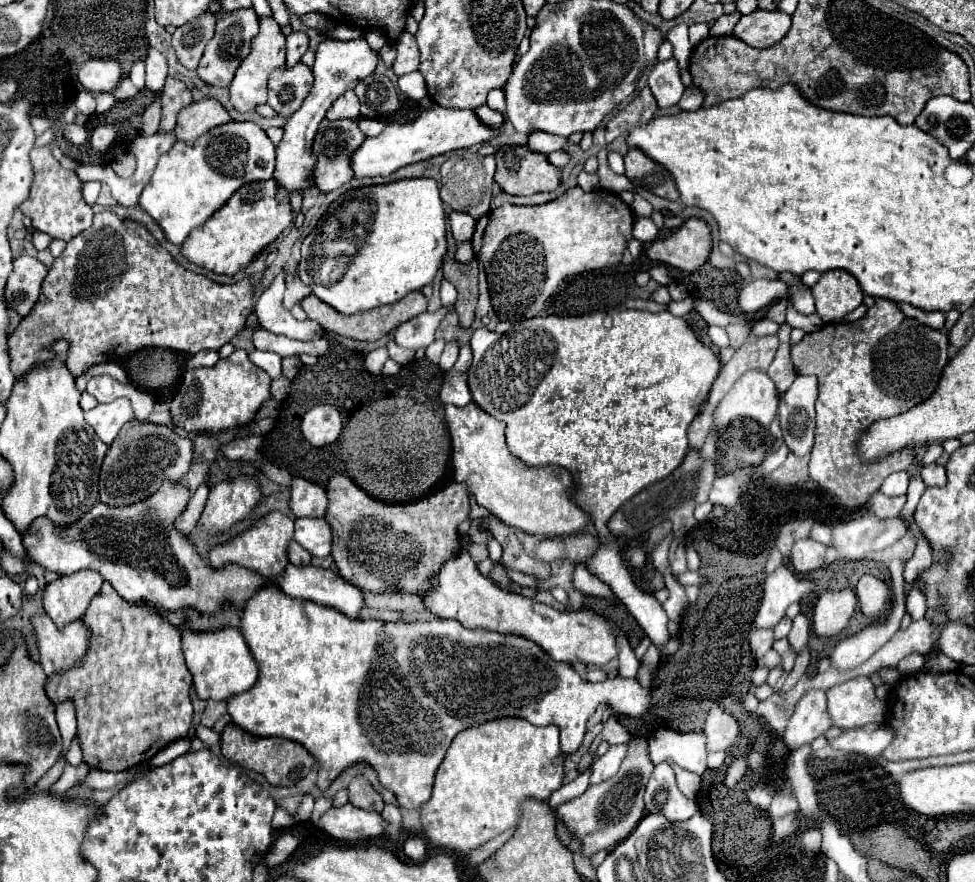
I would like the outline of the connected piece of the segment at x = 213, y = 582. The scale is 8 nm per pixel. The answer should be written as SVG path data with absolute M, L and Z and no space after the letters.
M165 482L165 486L137 506L113 508L99 502L69 526L55 526L43 516L21 534L23 546L27 556L49 572L73 574L83 568L97 570L129 602L149 602L149 606L167 610L197 606L203 612L213 612L225 600L231 600L241 610L245 600L265 584L265 578L239 566L225 566L223 570L207 568L195 546L189 546L189 540L173 528L173 520L185 510L187 500L187 486Z

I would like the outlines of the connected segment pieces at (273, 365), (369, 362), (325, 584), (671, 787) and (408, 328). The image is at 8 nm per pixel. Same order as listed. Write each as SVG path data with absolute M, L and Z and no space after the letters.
M253 350L253 362L263 368L271 380L275 379L282 373L282 359L281 356L273 354L273 352L259 352Z
M379 348L379 350L373 350L365 356L365 368L371 372L371 374L381 374L381 368L383 364L387 362L389 354L387 354L387 348Z
M289 564L289 570L285 570L285 574L281 574L281 576L277 576L275 582L279 584L279 588L285 594L289 594L293 598L313 600L317 604L331 606L331 608L343 612L349 618L359 618L361 610L365 608L363 590L357 588L355 584L351 584L349 580L333 574L331 570L325 570L325 568L317 568L317 566L293 566L293 564Z
M667 762L655 766L647 790L645 790L645 810L649 814L661 814L669 822L689 820L699 808L695 800L689 800L677 788L677 778Z
M439 308L435 314L423 312L423 314L407 320L407 322L403 322L397 328L393 340L399 346L413 350L413 352L417 352L419 348L427 348L435 340L435 330L437 330L439 322L447 316L449 310L451 308Z

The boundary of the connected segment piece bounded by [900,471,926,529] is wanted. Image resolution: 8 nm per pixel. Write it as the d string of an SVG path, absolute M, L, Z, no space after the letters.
M915 472L909 483L908 491L906 494L907 501L906 504L903 507L903 510L900 513L900 517L905 520L905 524L907 524L907 527L910 529L910 518L913 515L915 508L926 489L925 483L923 482L920 472Z

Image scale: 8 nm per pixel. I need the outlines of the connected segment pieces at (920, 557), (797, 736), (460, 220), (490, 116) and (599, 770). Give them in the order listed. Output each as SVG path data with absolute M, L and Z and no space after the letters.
M918 537L913 556L907 561L903 576L905 578L905 593L909 592L911 582L927 570L932 564L933 556L929 544L923 537Z
M811 690L797 704L795 714L791 716L785 730L785 742L791 750L805 744L811 746L811 742L823 736L831 726L833 726L833 720L827 712L825 692Z
M451 212L449 214L449 224L451 224L453 236L455 236L457 242L465 242L473 236L475 220L467 212Z
M487 106L477 108L475 114L481 118L481 122L485 122L485 124L489 124L489 126L495 126L495 128L499 128L499 126L505 122L505 116L503 116L501 112L497 112L497 110L487 110Z
M617 744L617 746L611 746L607 750L607 754L597 756L591 764L589 786L595 786L595 784L605 782L607 778L611 778L619 770L619 764L625 758L625 754L627 754L627 744Z

